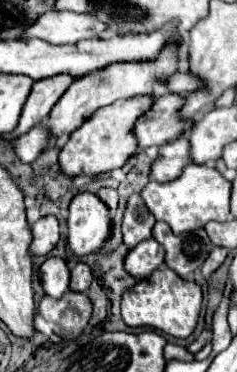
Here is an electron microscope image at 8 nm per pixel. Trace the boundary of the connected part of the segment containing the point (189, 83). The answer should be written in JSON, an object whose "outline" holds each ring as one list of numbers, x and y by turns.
{"outline":[[178,70,176,74,168,76,168,80,164,80,164,84,170,92,176,92,180,96,204,88,204,82,200,82,198,76,192,76,190,70]]}

